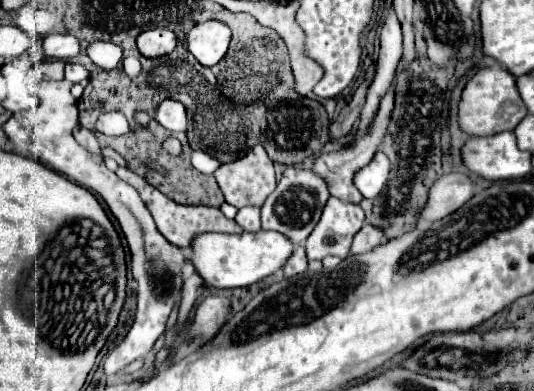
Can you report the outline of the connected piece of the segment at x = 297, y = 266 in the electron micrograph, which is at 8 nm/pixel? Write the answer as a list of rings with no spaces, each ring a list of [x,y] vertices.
[[[300,245],[300,247],[296,249],[296,253],[288,259],[288,265],[284,265],[284,277],[290,279],[290,277],[294,277],[294,275],[298,275],[298,273],[304,273],[304,271],[306,271],[306,265],[308,265],[306,253],[304,253],[304,247]]]

